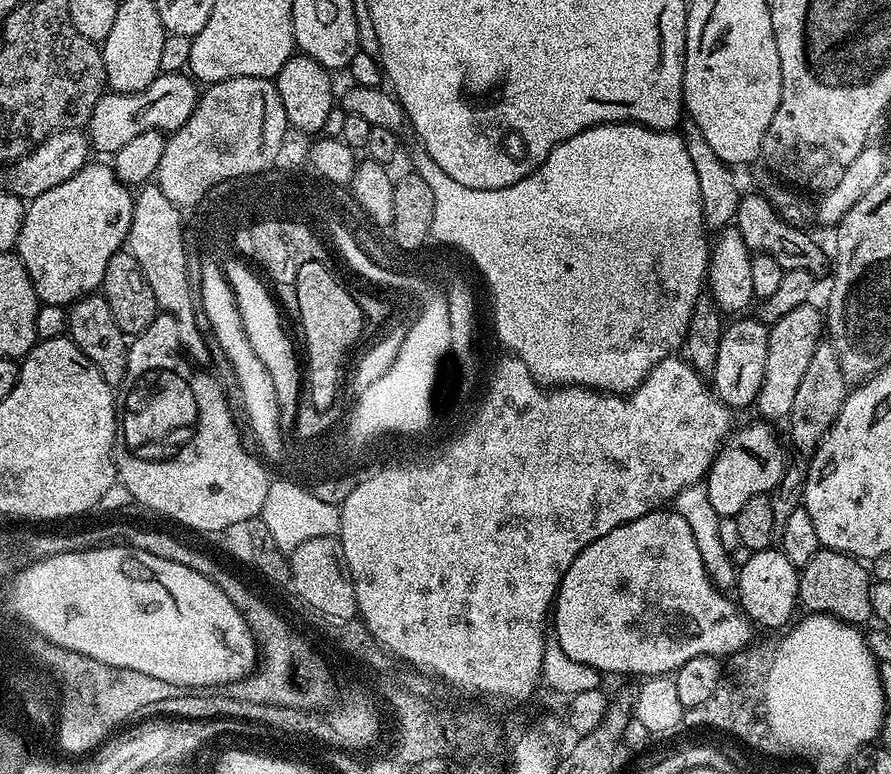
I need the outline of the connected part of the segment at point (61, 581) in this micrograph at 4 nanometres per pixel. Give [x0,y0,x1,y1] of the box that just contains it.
[8,546,258,686]

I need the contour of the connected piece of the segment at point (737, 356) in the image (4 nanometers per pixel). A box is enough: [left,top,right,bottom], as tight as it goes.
[710,318,768,410]

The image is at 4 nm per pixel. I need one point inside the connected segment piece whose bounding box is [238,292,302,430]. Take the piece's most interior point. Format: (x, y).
(263, 325)

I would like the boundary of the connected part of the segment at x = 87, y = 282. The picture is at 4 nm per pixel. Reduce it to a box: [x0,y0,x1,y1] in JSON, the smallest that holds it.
[15,162,134,306]

